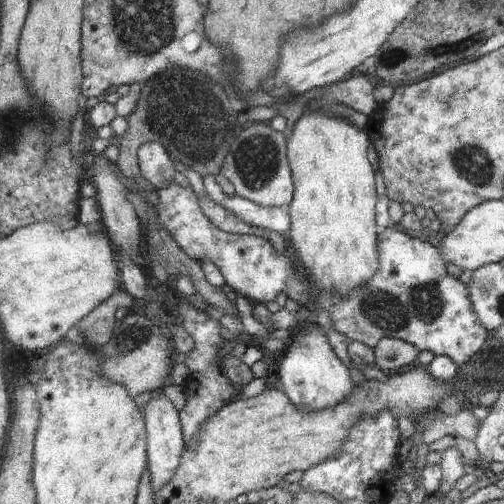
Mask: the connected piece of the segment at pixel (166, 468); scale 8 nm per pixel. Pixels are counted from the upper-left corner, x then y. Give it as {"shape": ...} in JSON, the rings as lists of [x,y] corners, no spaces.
{"shape":[[[162,389],[151,393],[153,395],[145,406],[143,417],[147,432],[147,467],[151,474],[151,485],[155,494],[159,489],[165,487],[174,476],[186,446],[181,433],[179,412],[174,407],[174,404],[164,395]]]}

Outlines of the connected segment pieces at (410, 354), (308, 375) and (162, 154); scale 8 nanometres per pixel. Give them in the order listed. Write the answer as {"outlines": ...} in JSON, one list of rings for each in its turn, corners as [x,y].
{"outlines":[[[[384,337],[374,348],[373,366],[386,374],[409,369],[418,365],[419,350],[409,342],[392,337]]],[[[305,322],[294,334],[294,340],[287,342],[277,373],[280,387],[298,410],[308,412],[335,407],[356,386],[350,382],[349,368],[336,356],[317,323]]],[[[158,141],[141,144],[137,150],[140,174],[156,191],[171,185],[177,170],[166,149]]]]}

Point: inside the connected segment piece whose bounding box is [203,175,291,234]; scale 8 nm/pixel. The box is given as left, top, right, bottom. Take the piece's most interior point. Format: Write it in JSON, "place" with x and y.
{"place":[272,218]}

